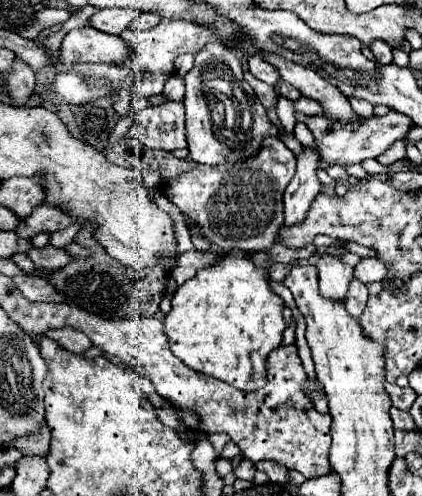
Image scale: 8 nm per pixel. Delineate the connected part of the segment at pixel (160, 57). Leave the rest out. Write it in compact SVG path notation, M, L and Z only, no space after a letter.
M161 19L161 23L149 31L127 29L125 33L121 33L121 39L131 47L129 59L125 59L119 67L129 69L137 79L137 83L133 83L131 87L133 97L135 95L149 97L149 95L161 93L165 81L175 73L175 59L181 53L197 53L203 45L211 41L219 41L219 37L209 27L199 27L195 23L183 23L175 19Z

